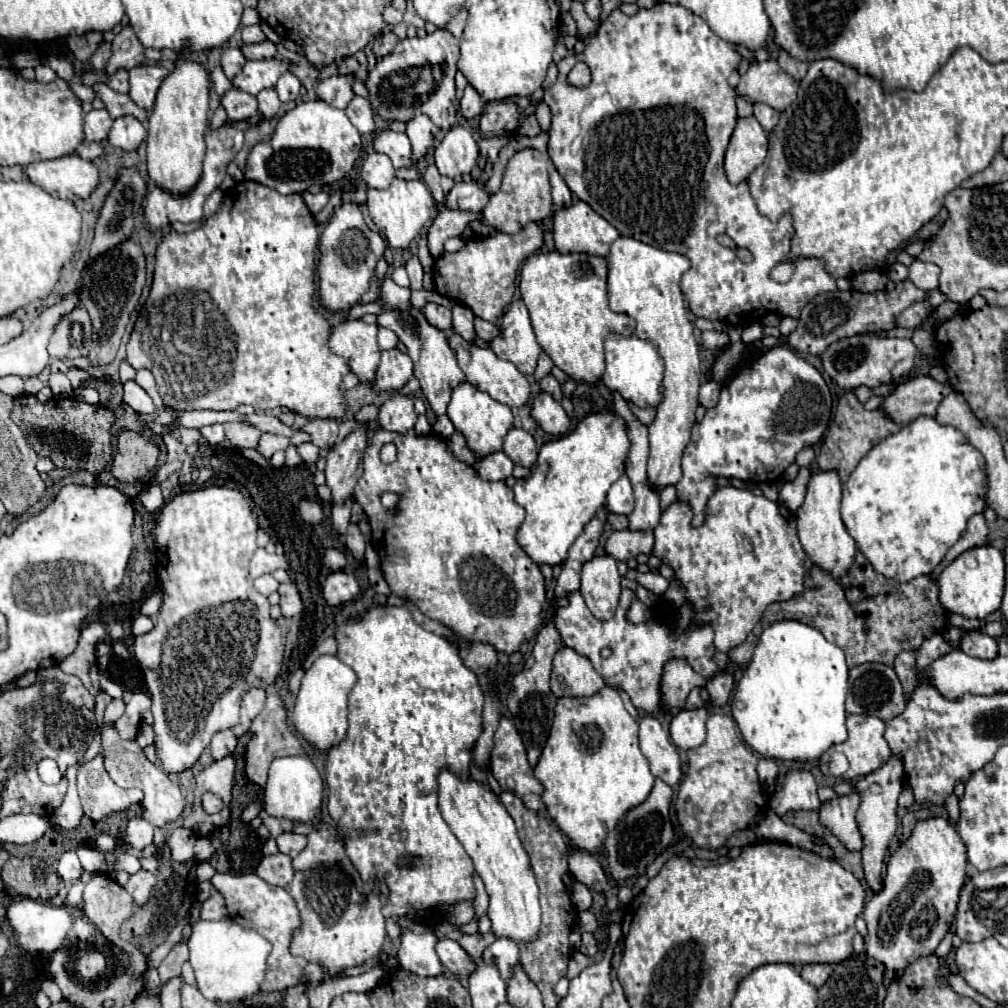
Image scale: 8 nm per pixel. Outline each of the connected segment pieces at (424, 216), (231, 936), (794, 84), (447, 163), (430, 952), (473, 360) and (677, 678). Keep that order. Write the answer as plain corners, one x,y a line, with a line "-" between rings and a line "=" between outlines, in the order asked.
394,178
390,188
386,188
386,190
370,188
366,206
368,206
368,212
374,220
374,224
384,234
388,244
392,248
408,248
408,244
418,236
418,232
426,226
426,222
434,218
436,202
422,180
406,182
406,180
=
230,918
224,920
196,920
192,924
192,934
188,938
190,964
196,974
200,992
208,1000
230,1002
234,998
248,998
260,990
266,972
266,958
272,950
266,938
256,930
244,928
=
776,60
756,62
740,78
738,94
750,98
752,102
764,102
776,110
788,108
798,96
800,82
788,76
=
454,126
436,146
436,166
442,176
468,174
478,158
478,144
464,126
=
432,932
402,934
402,946
398,950
398,964
418,976
438,976
444,966
440,964
434,952
434,936
=
452,334
450,336
450,346
456,352
458,364
462,368
462,372
466,374
466,380
470,384
474,384
478,390
488,392
494,400
510,406
510,408
522,408
528,404
530,400
530,384
526,380
526,376
522,372
518,372
518,368
512,362
500,360
492,350
488,348
478,348
476,344
468,344
466,340
462,340
460,336
=
670,660
664,668
662,678
662,704
666,714
676,714
684,706
688,694
696,686
704,686
706,682
698,676
684,660

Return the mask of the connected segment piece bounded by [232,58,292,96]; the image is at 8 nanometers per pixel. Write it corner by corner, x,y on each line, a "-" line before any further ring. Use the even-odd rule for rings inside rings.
270,58
270,60
246,62
242,72
232,80
232,84
234,84
234,88
240,88
240,90
256,96
260,90
276,86
278,78
284,72
290,72
290,70
292,70
292,62
290,60

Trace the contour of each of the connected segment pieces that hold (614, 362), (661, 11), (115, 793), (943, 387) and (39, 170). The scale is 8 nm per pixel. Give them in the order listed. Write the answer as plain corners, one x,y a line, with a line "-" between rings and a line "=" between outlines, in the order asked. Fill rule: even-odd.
610,332
604,340
606,350
606,372
602,374
602,384
610,390
622,394
626,402
632,402
640,408
658,408
660,406
660,384
664,378
664,360
658,354
656,346
650,340
638,338
636,334
624,336
=
658,2
652,8
640,8
634,16
626,16
616,8
584,44
586,48
582,54
572,54
558,62
558,78
544,92
544,102
552,110
548,154
568,188
580,200
588,202
620,234
690,258
692,264
688,272
684,272
680,288
696,318
708,318
712,322
720,320
740,328
760,324
770,312
798,318
800,310
816,294
836,290
836,280
824,268
820,258
796,258
794,274
788,282
782,284
772,280
772,268
792,260
792,216
786,212
778,222
768,220
758,212
746,182
734,186
726,180
724,152
738,122
738,94
728,84
730,74
738,70
742,62
736,44
720,40
720,36
716,36
708,24
690,10
664,2
-
576,62
588,64
592,72
592,82
584,88
568,84
566,78
-
615,114
612,130
600,128
600,140
584,142
585,134
600,124
597,122
-
718,234
728,234
736,248
748,248
754,260
744,264
736,256
736,248
726,248
716,240
=
96,756
78,770
78,794
84,814
92,820
100,820
112,812
126,810
132,804
140,804
144,796
142,792
116,786
104,770
102,756
=
916,376
898,386
880,408
894,422
908,424
908,420
916,420
916,416
934,416
940,400
944,400
948,392
952,392
950,384
940,384
930,376
=
76,154
28,164
26,174
48,194
70,202
88,198
100,184
98,166

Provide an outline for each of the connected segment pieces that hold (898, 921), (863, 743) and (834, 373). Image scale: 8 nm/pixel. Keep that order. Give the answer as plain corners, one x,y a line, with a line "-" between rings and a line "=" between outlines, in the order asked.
944,818
918,822
912,836
888,860
884,888
866,904
862,918
868,924
866,954
886,966
886,984
922,956
936,952
956,914
958,894
966,882
966,846
956,828
=
848,714
846,726
848,726
848,740
828,748
820,756
822,774
828,776
828,760
834,752
846,754
850,762
850,768
844,778
866,776
890,760
892,752
882,736
884,722
880,718
868,716
868,714
858,714
858,716
=
856,334
850,338
842,338
830,344
822,354
824,372
844,390
854,390
858,386
876,388
880,384
888,384
896,376
904,376
912,370
918,348
908,338
882,338
874,334

